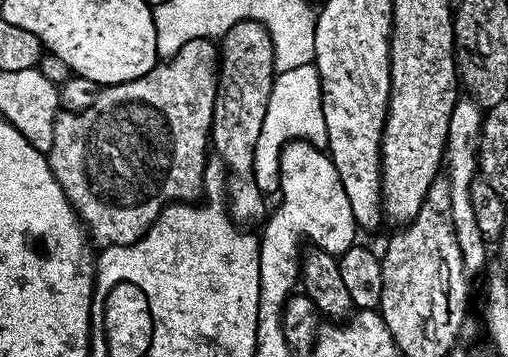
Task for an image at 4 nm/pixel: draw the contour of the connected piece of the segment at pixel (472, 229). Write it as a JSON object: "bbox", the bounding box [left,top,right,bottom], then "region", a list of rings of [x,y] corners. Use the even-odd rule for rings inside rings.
{"bbox":[444,96,489,275],"region":[[[470,96],[457,97],[450,112],[448,139],[444,145],[446,155],[446,177],[450,184],[450,213],[454,219],[454,236],[458,236],[458,248],[462,248],[462,264],[469,275],[476,273],[488,262],[489,243],[478,229],[474,207],[470,201],[470,184],[478,177],[480,165],[480,133],[485,111]],[[448,170],[448,171],[447,171]]]}

